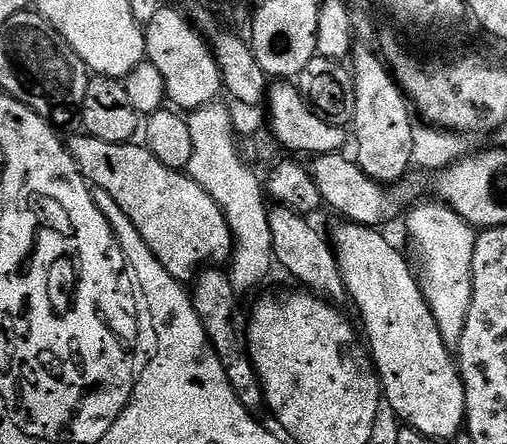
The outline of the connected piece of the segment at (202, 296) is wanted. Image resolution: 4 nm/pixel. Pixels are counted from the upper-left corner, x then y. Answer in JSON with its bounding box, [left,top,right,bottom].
[193,270,265,414]

